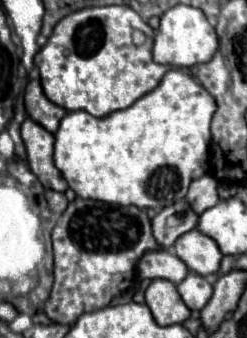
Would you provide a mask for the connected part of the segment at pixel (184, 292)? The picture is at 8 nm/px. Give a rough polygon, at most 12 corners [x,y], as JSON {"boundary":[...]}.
{"boundary":[[195,272],[177,286],[189,310],[201,310],[213,294]]}

